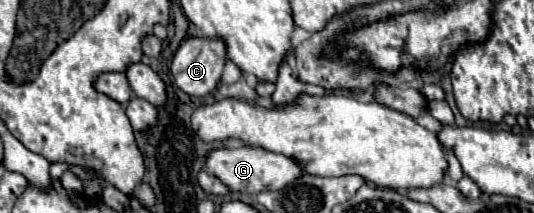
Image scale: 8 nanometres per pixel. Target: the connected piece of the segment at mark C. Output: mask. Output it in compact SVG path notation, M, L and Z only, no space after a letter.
M188 39L172 61L174 85L192 97L214 93L226 63L224 43L218 39Z

